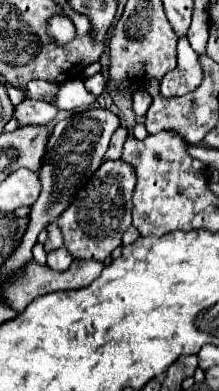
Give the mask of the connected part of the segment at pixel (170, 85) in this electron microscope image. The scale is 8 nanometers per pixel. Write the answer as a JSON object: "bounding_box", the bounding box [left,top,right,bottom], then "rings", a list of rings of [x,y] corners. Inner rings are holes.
{"bounding_box":[161,37,201,97],"rings":[[[179,37],[179,63],[161,79],[161,91],[165,97],[183,95],[201,83],[201,69],[197,53],[191,49],[189,41]]]}

